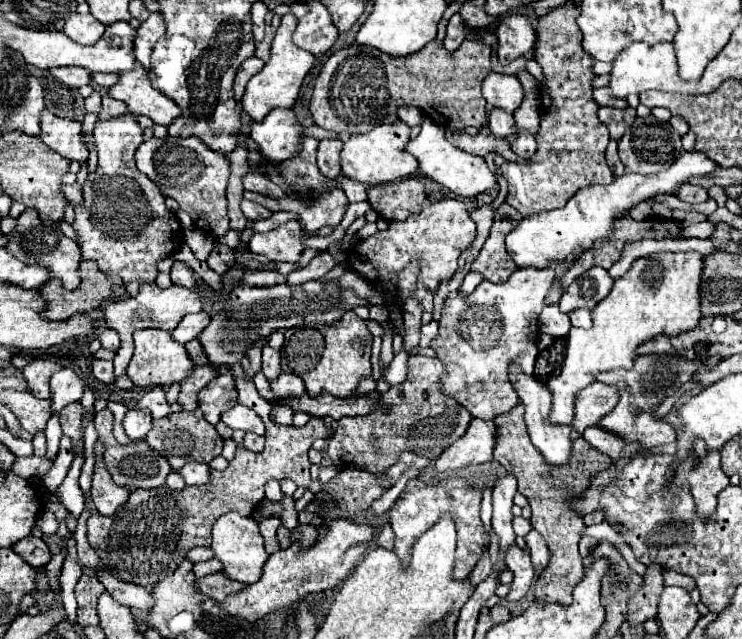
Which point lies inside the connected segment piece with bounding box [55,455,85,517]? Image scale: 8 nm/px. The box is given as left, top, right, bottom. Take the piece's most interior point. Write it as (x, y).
(69, 494)

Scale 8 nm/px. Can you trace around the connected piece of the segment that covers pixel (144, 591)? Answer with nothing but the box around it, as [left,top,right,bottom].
[96,566,155,611]

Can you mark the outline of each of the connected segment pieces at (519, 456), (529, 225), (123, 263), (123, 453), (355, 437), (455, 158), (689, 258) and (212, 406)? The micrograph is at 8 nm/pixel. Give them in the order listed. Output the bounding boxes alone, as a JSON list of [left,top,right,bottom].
[[495,407,611,607],[505,153,717,267],[73,113,183,295],[95,409,171,489],[329,355,471,473],[405,119,499,197],[547,251,703,425],[199,371,237,425]]

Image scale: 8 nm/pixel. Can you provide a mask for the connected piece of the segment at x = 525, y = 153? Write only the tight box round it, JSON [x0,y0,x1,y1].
[511,131,537,159]

